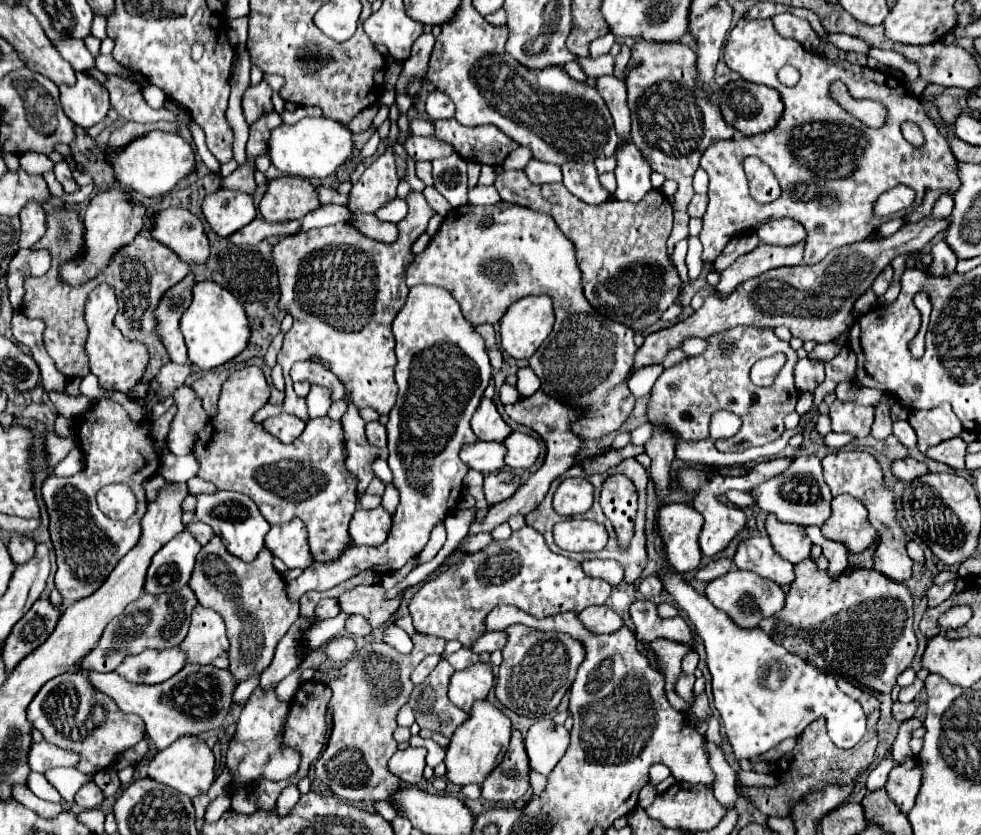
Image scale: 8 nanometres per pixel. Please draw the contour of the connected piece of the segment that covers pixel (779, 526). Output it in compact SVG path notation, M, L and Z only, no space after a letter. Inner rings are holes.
M768 514L765 529L767 529L767 535L771 539L773 549L781 557L791 561L793 565L809 557L811 539L807 537L807 531L803 527L793 525L793 523L783 523L775 515Z

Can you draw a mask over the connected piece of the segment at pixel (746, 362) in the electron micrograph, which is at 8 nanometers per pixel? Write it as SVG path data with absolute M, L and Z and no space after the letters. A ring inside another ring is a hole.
M733 327L729 331L711 335L707 349L697 357L687 357L685 361L665 369L655 381L649 401L647 417L651 423L663 423L671 431L679 433L685 441L709 437L709 423L715 411L731 411L741 417L741 429L729 439L717 439L715 447L719 451L735 451L739 447L757 447L775 441L783 435L783 417L795 411L799 391L795 387L795 365L799 357L787 341L777 339L769 327ZM785 353L787 363L777 375L771 387L757 387L749 379L749 371L755 361Z

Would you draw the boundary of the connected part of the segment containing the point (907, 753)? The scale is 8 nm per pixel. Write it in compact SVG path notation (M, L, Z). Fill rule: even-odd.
M913 717L913 719L899 725L899 733L897 733L897 739L893 743L893 759L895 759L895 763L903 763L903 761L913 757L913 753L909 749L909 731L917 729L921 725L923 725L923 721L917 719L917 717Z

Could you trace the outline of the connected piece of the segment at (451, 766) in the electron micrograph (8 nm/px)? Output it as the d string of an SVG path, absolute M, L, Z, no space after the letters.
M487 699L475 703L467 721L461 727L457 727L447 747L445 765L449 781L455 785L467 785L467 783L481 785L485 775L489 775L497 767L497 759L501 759L501 755L507 751L509 737L511 737L509 717L503 711L499 711L495 705L491 705Z

